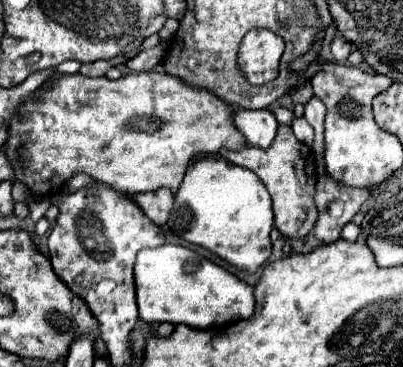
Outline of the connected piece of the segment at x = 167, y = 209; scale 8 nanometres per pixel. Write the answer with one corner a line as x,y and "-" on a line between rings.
160,188
156,192
144,192
132,196
140,208
144,208
144,214
158,226
164,226
168,222
168,216
174,206
174,194
168,188

